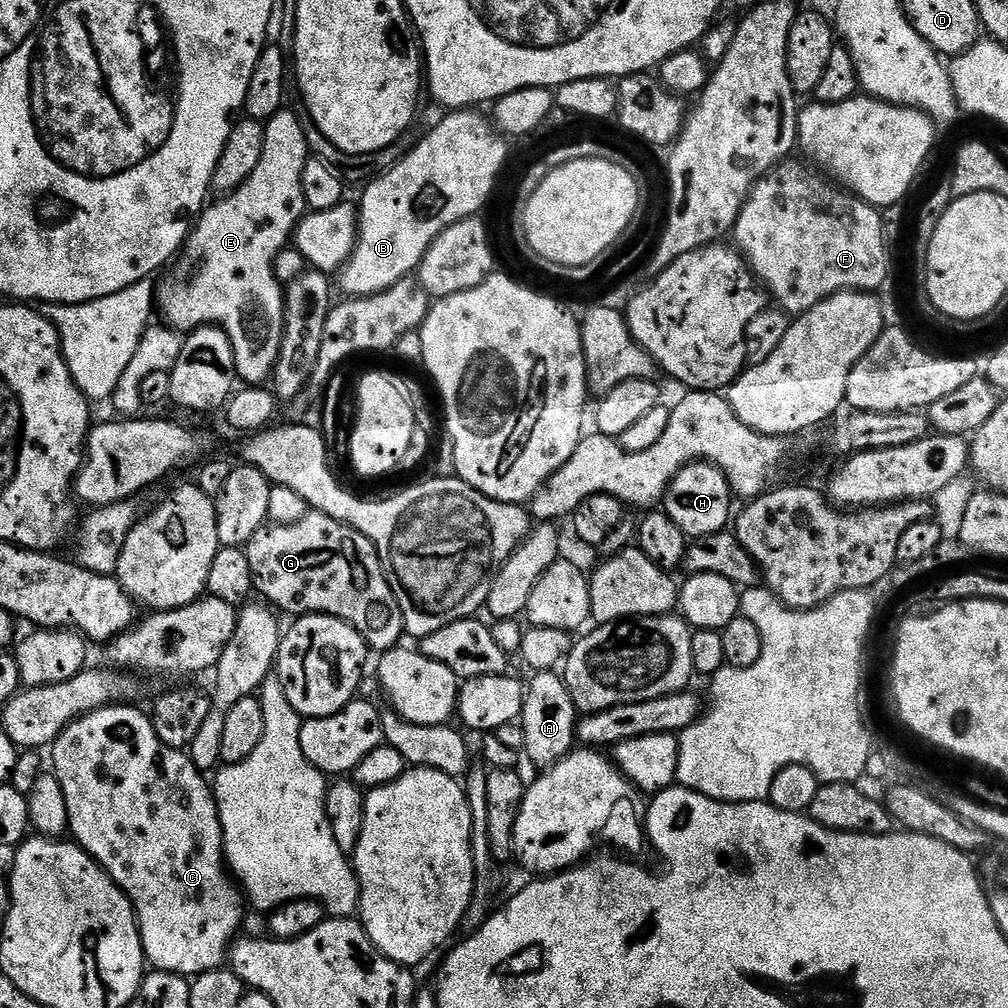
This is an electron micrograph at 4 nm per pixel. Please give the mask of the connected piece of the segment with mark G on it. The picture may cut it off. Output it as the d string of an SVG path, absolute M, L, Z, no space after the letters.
M309 511L302 522L272 524L258 530L246 545L250 558L250 570L254 578L254 589L265 596L273 609L289 612L292 618L301 616L333 616L344 620L364 639L373 653L383 654L405 639L404 619L398 602L392 596L392 588L384 573L384 567L376 553L376 547L358 530L338 522L321 512Z

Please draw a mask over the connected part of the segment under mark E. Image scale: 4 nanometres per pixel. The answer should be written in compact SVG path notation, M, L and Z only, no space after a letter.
M281 110L266 121L264 129L266 146L262 146L262 159L254 174L238 190L221 195L216 201L213 199L201 211L186 241L185 273L170 277L158 288L158 316L169 328L180 334L191 334L205 326L224 329L234 350L236 375L248 386L260 386L273 379L284 337L285 285L276 277L276 259L283 248L289 247L308 208L306 194L302 194L302 170L310 149L302 122L295 111Z

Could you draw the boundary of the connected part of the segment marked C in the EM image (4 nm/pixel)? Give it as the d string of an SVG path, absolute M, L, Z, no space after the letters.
M113 706L111 708L99 708L97 712L88 712L79 716L69 724L62 737L62 745L51 749L51 771L58 778L62 786L62 794L66 794L66 810L68 811L68 827L70 836L75 843L80 845L86 854L98 861L110 874L110 878L119 888L132 899L132 909L136 912L136 923L140 926L140 941L144 947L144 959L157 972L173 972L179 976L195 978L204 972L213 972L221 967L229 959L230 949L237 939L242 925L245 923L246 909L240 905L242 892L234 883L224 859L224 831L220 825L220 809L216 803L214 788L206 781L205 773L194 766L194 762L188 757L187 751L166 746L158 738L151 719L144 716L136 706Z

